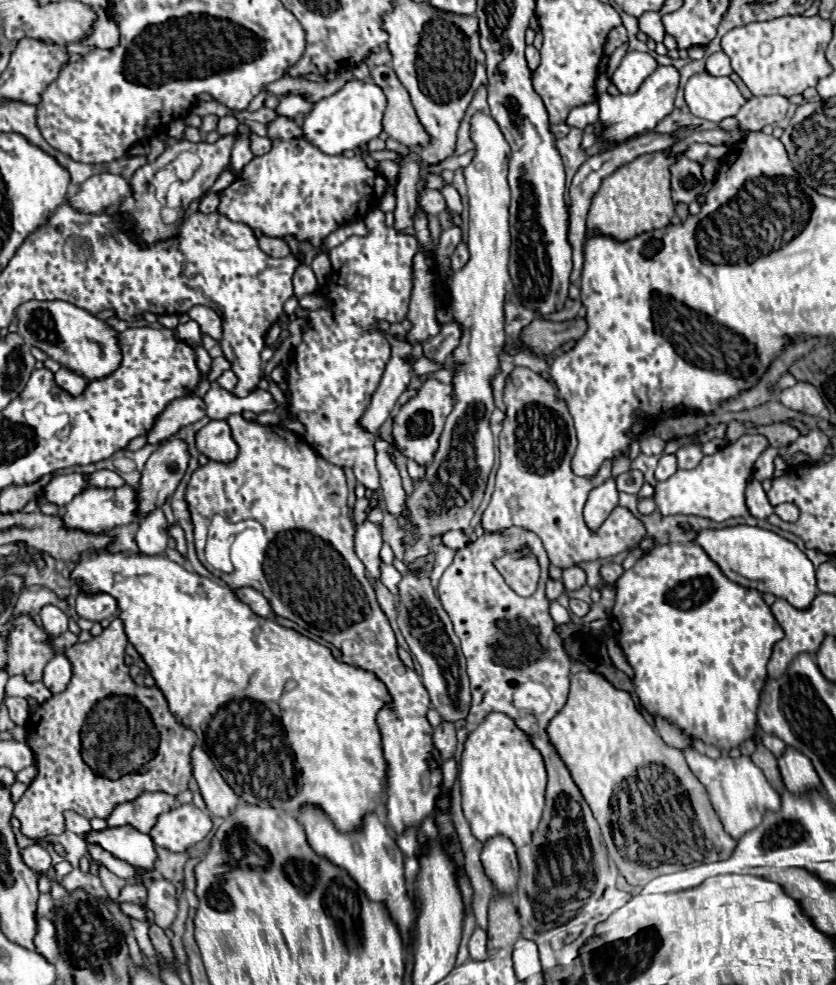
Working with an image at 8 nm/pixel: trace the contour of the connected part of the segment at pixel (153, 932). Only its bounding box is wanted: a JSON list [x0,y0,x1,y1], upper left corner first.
[148,923,174,961]

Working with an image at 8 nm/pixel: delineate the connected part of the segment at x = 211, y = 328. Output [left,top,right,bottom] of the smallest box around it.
[188,305,222,339]

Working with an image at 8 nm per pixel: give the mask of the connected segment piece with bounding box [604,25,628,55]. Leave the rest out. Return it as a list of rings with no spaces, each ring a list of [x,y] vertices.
[[[620,25],[620,27],[612,29],[612,31],[610,31],[610,35],[608,35],[608,41],[606,41],[604,53],[606,53],[606,55],[610,55],[616,47],[620,47],[620,45],[622,45],[622,43],[626,43],[626,41],[628,41],[628,35],[626,35],[624,25]]]

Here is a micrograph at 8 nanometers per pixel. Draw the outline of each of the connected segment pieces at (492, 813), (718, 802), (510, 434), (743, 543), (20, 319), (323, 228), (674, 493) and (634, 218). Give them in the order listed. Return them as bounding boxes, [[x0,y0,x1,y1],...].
[[458,713,546,849],[684,747,780,839],[482,367,646,569],[694,525,818,609],[16,301,122,379],[218,137,386,249],[654,435,768,521],[586,149,676,241]]

